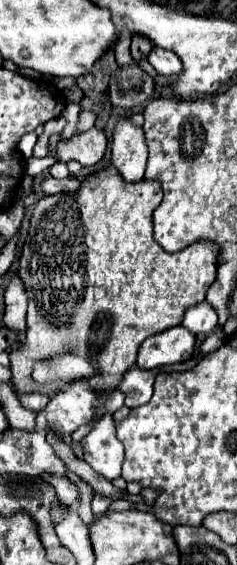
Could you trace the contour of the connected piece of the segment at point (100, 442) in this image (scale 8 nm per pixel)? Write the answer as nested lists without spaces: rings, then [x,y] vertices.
[[[104,414],[88,436],[80,440],[84,460],[104,478],[114,480],[120,476],[120,468],[124,462],[124,446],[116,438],[112,414]]]

